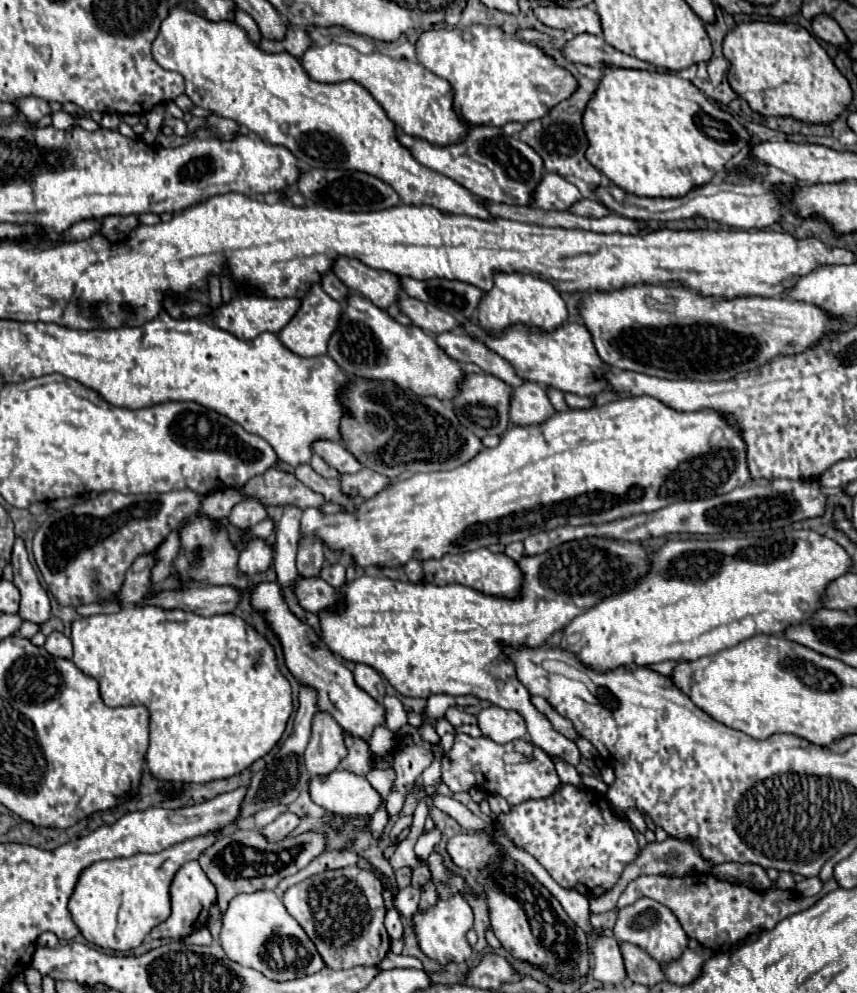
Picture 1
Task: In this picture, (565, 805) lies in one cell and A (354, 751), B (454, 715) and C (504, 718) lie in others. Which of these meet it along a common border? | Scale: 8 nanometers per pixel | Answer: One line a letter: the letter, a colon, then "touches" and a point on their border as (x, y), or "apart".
A: apart
B: apart
C: apart

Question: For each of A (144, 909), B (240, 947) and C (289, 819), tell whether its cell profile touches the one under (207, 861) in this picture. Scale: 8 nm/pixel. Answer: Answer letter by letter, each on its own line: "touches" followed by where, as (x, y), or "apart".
A: touches (209, 846)
B: touches (245, 892)
C: touches (272, 840)

